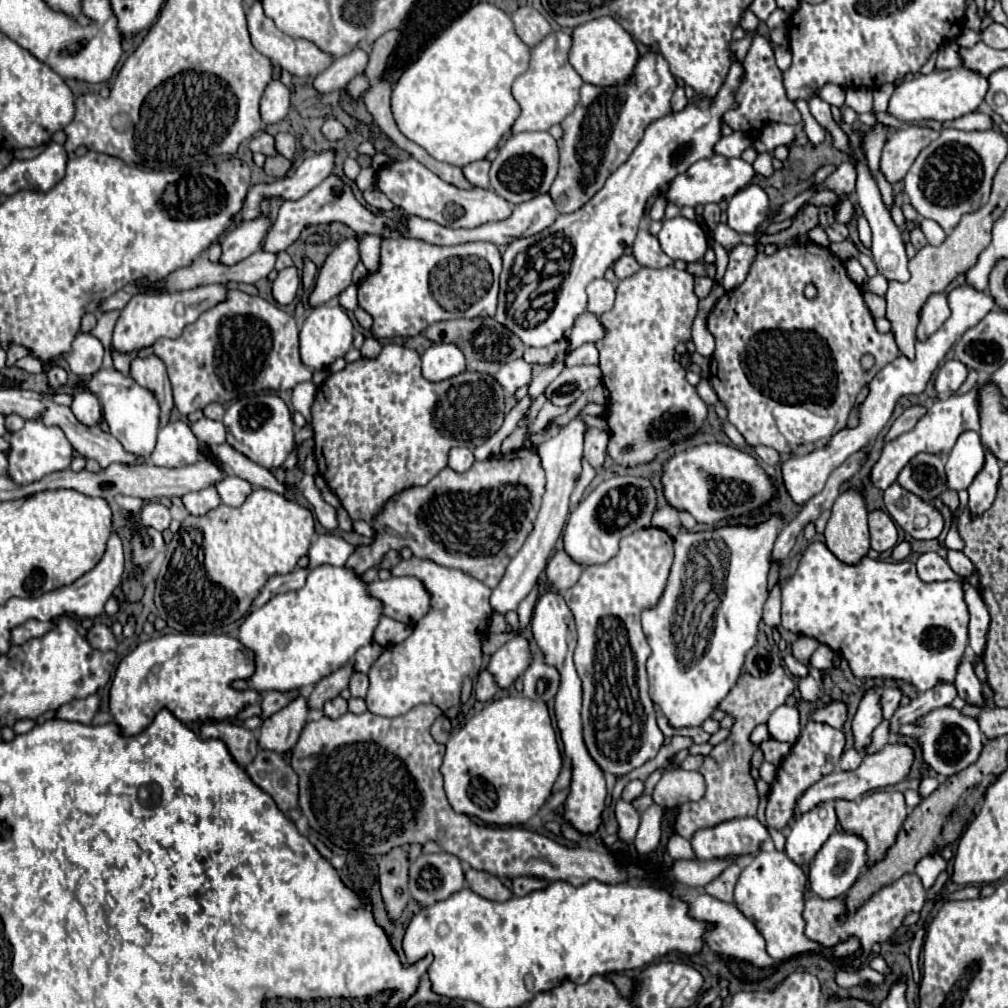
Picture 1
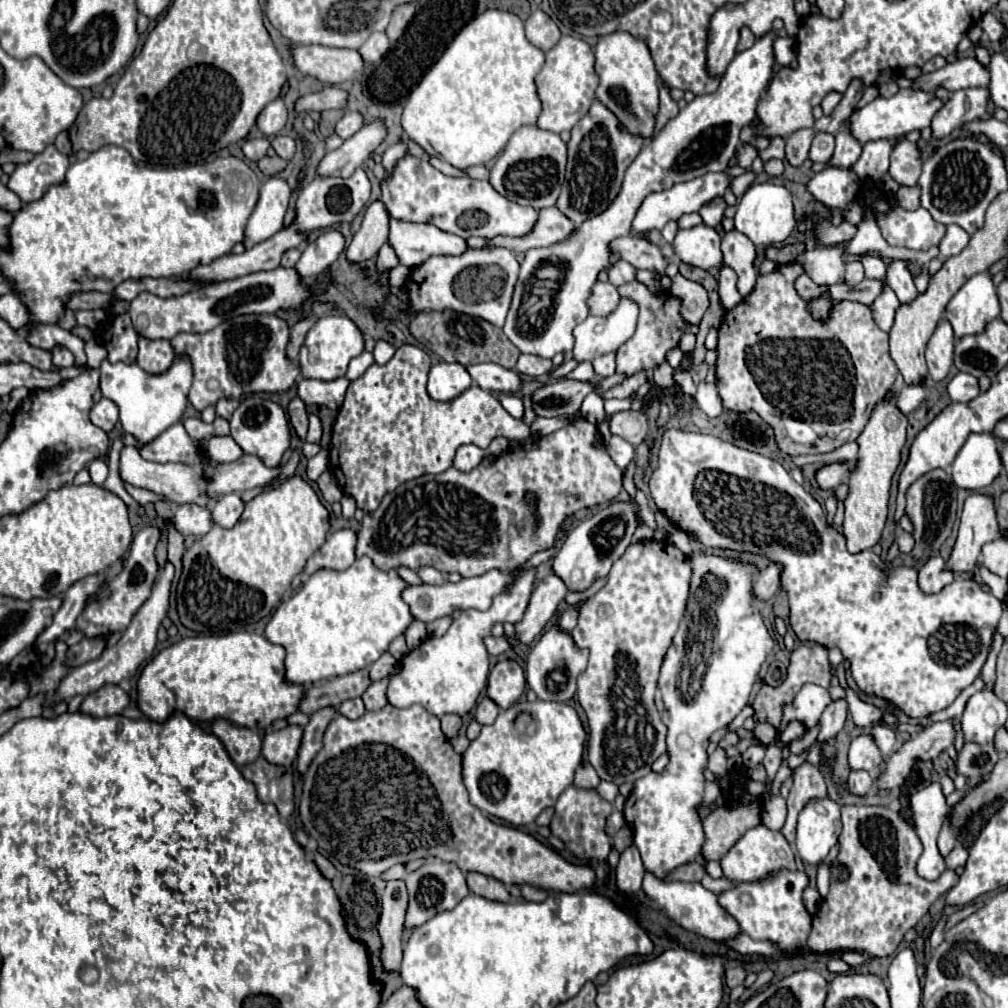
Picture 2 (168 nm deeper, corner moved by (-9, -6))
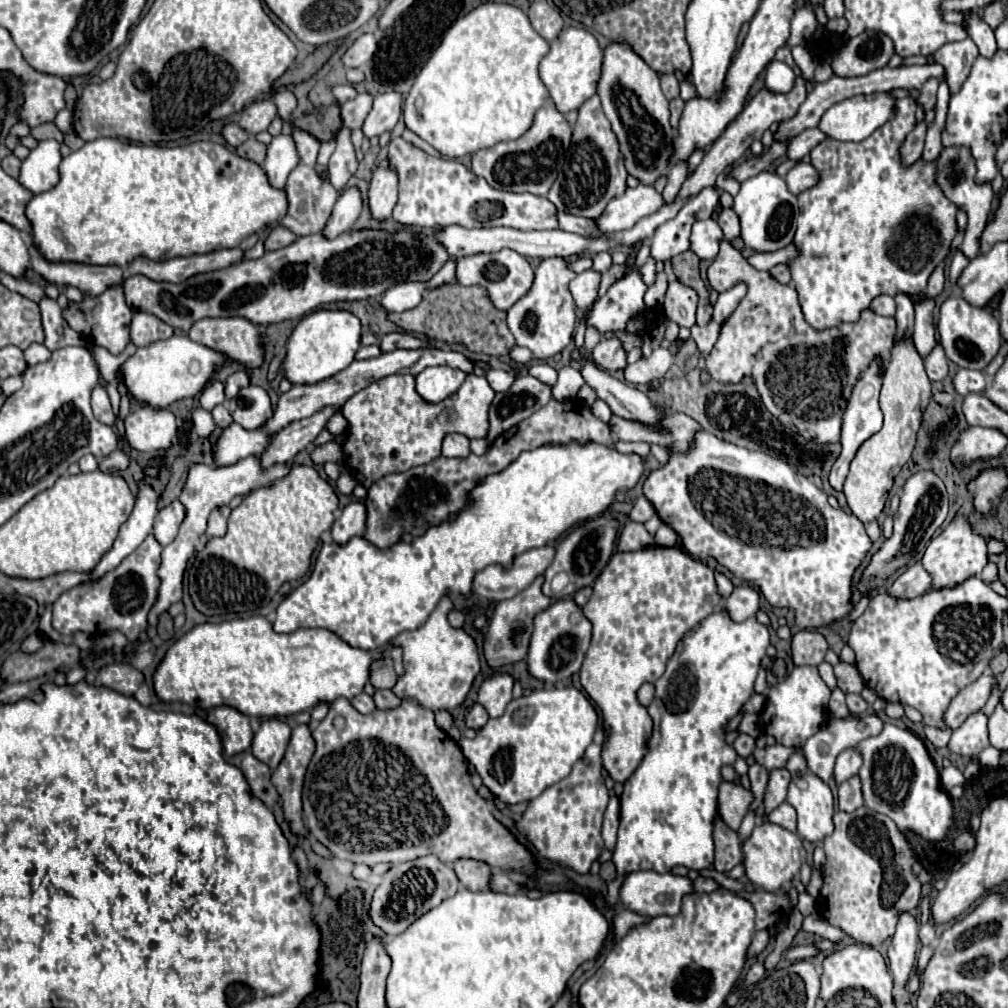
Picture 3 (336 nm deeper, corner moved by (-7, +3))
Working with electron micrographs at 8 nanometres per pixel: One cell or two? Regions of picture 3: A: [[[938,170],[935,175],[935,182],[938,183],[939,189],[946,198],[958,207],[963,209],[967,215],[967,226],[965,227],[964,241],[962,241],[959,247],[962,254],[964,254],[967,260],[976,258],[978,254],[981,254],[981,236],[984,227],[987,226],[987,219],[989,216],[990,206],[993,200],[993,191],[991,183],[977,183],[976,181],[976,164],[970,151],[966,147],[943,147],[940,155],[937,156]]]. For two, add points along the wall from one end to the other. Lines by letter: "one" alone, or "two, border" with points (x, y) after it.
A: one

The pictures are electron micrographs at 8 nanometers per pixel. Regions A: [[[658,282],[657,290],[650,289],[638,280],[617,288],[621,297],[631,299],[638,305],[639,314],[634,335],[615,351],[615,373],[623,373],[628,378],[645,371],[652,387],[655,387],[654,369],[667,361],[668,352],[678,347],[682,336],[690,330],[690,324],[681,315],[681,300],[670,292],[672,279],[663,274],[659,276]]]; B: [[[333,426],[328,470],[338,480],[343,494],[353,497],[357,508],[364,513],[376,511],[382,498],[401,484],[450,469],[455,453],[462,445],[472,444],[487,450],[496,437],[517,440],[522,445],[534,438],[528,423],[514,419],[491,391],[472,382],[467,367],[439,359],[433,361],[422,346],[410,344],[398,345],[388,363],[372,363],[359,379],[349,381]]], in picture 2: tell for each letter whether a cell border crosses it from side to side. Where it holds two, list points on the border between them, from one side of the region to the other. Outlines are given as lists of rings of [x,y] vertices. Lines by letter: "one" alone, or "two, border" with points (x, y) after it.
A: one
B: two, border (432, 360), (427, 372), (426, 390), (433, 398), (449, 400), (473, 382)

